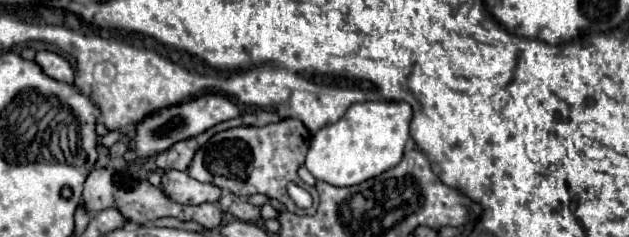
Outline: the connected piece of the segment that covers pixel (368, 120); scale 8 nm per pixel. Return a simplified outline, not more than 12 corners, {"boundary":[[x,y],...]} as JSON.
{"boundary":[[407,102],[353,104],[311,138],[305,166],[355,186],[401,162]]}

